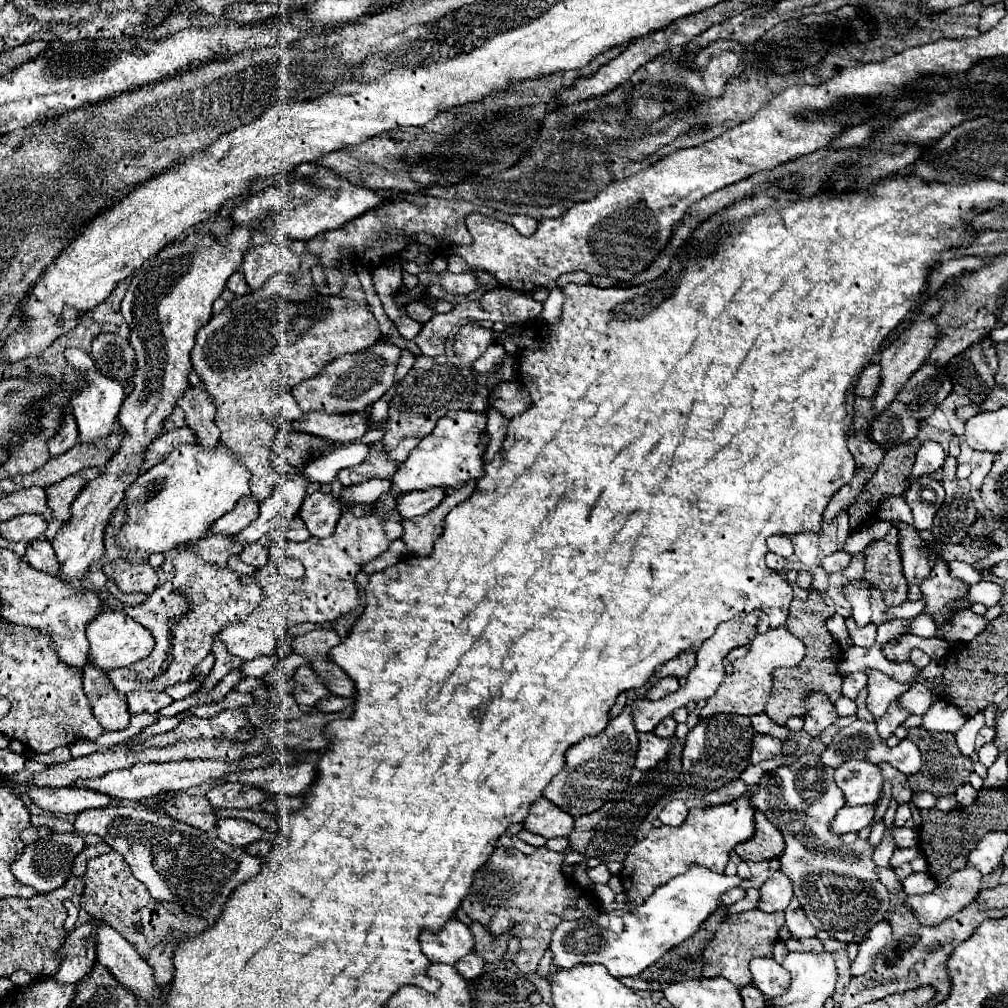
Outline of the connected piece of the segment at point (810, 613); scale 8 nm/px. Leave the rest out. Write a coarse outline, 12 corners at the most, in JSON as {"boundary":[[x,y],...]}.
{"boundary":[[818,591],[792,599],[786,627],[806,645],[772,673],[764,713],[804,717],[808,693],[838,701],[844,653],[824,627]]}

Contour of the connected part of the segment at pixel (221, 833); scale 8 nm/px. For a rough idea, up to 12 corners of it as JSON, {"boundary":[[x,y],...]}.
{"boundary":[[218,819],[216,837],[234,847],[260,841],[264,831],[244,819]]}

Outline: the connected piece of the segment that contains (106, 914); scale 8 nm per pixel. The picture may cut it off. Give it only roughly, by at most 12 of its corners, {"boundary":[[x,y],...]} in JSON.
{"boundary":[[116,851],[88,861],[80,907],[124,933],[166,987],[174,941],[206,919],[154,899]]}

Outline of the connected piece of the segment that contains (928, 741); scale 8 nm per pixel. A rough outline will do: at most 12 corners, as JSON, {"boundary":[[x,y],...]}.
{"boundary":[[908,729],[920,747],[918,773],[908,775],[914,793],[954,795],[974,771],[952,733]]}

